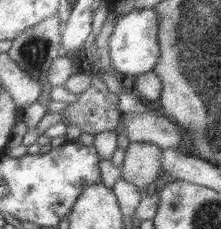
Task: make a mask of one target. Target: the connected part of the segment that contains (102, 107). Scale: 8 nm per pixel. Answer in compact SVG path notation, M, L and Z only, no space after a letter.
M94 69L93 86L75 104L65 108L68 126L82 128L84 133L100 135L107 131L117 131L120 126L120 118L125 116L121 110L121 96L114 94L109 84L104 82L99 70Z

